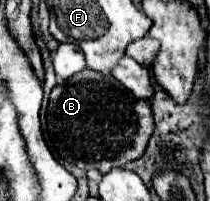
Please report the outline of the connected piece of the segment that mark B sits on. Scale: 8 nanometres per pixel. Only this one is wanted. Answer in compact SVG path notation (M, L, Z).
M90 68L52 90L46 120L50 142L62 160L76 168L96 168L104 174L140 158L154 132L148 100L134 98L114 76Z

